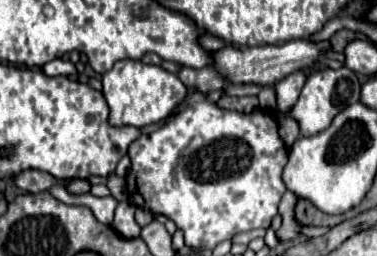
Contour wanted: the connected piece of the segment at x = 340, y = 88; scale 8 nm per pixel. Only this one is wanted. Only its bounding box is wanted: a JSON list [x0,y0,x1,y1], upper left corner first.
[289,68,359,136]

